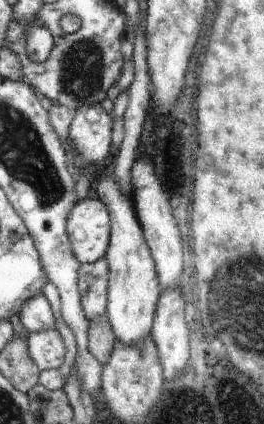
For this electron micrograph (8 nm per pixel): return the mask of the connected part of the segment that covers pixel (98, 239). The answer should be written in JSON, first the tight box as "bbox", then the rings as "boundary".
{"bbox":[66,195,110,264],"boundary":[[[82,195],[73,205],[66,233],[71,251],[80,264],[91,264],[104,258],[109,248],[110,223],[101,199],[88,199]]]}

